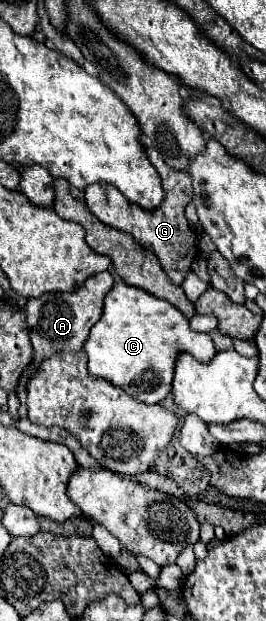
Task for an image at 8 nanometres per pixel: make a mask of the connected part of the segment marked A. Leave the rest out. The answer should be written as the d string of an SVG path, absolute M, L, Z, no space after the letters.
M91 277L81 285L81 289L73 293L45 293L37 299L29 299L25 315L27 315L29 337L35 349L35 363L31 365L29 371L25 371L25 377L17 385L16 395L21 403L26 403L29 379L39 371L45 359L53 357L55 353L77 353L83 349L93 323L99 321L101 317L103 299L111 291L111 287L113 287L113 277Z

